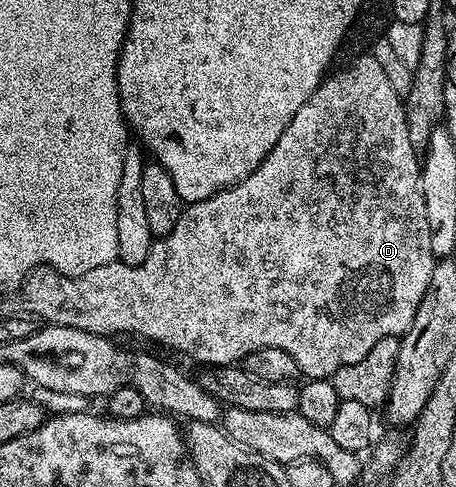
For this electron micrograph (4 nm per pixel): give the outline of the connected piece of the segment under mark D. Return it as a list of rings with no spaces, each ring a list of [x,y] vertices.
[[[373,57],[357,58],[347,69],[335,74],[330,73],[322,79],[313,94],[295,112],[291,124],[279,136],[275,148],[267,152],[263,164],[251,172],[239,184],[221,190],[207,200],[190,202],[182,209],[175,228],[165,238],[154,241],[147,252],[147,260],[138,266],[128,266],[120,260],[103,264],[103,268],[91,268],[78,278],[68,278],[49,266],[36,266],[21,284],[19,297],[20,309],[24,313],[51,326],[79,328],[83,332],[117,336],[122,330],[125,334],[142,334],[161,346],[170,346],[197,362],[210,366],[232,366],[244,363],[249,353],[261,348],[281,348],[294,357],[298,371],[306,379],[332,379],[339,368],[363,360],[375,344],[384,338],[401,338],[411,328],[416,309],[431,284],[435,256],[431,252],[431,228],[427,224],[427,204],[423,204],[421,191],[421,163],[419,152],[407,136],[407,116],[402,95],[391,88],[386,73]]]

